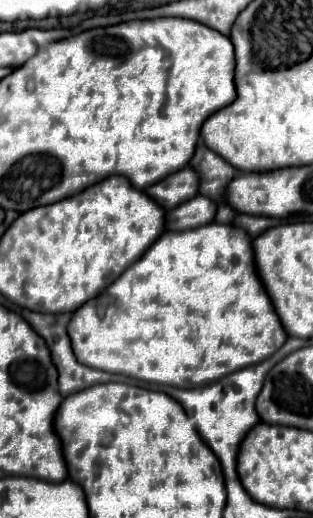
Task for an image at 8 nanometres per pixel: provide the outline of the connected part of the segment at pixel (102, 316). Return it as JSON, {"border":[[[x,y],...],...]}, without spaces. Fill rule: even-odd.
{"border":[[[206,224],[194,230],[184,230],[184,232],[164,232],[150,248],[148,254],[144,254],[144,258],[140,258],[140,262],[134,262],[132,266],[128,266],[128,270],[124,270],[124,274],[120,274],[120,278],[116,278],[116,282],[112,282],[112,286],[108,286],[108,290],[104,290],[104,294],[100,294],[98,298],[92,298],[92,302],[86,302],[84,306],[80,306],[70,322],[68,322],[68,336],[72,342],[72,350],[76,354],[76,360],[80,364],[92,366],[96,370],[104,370],[104,372],[118,372],[118,374],[126,374],[138,380],[146,380],[146,382],[156,382],[156,384],[168,384],[168,386],[204,386],[208,382],[214,382],[218,378],[222,378],[224,374],[232,374],[236,370],[242,370],[246,366],[252,366],[256,362],[262,362],[264,358],[272,356],[288,338],[288,334],[284,332],[274,306],[268,298],[268,294],[264,292],[264,286],[260,282],[260,278],[256,276],[256,268],[252,266],[254,258],[252,258],[252,244],[250,244],[250,236],[234,226],[222,226],[222,224]]]}

